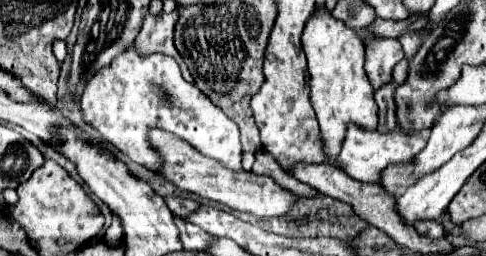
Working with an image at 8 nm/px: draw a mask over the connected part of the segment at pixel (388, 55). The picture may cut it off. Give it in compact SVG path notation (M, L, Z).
M369 38L365 42L367 50L367 60L365 60L365 70L367 76L377 90L381 84L391 82L391 72L393 66L403 60L403 50L397 38Z

